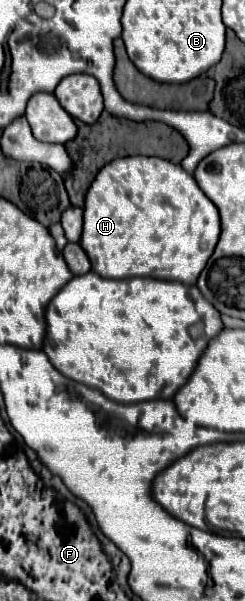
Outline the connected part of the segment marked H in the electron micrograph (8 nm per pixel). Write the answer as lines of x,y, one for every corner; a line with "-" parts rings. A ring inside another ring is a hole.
124,157
106,163
84,201
84,231
80,245
86,251
92,271
112,279
124,277
158,277
166,281
180,281
184,285
194,285
200,271
204,269
208,257
212,255
220,237
220,217
214,203
198,189
192,175
188,175
180,165
174,165
158,157

